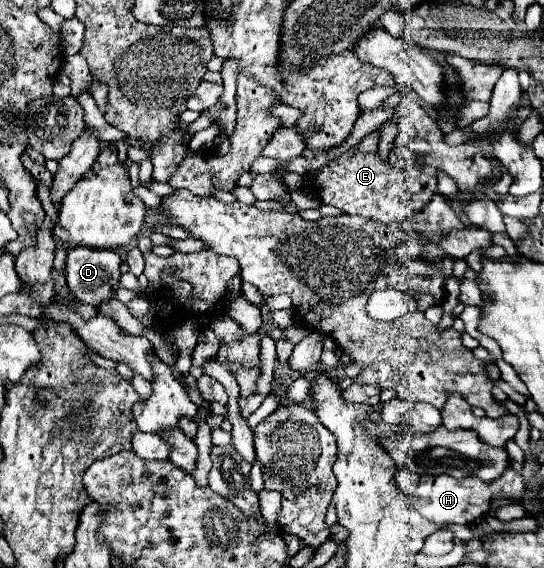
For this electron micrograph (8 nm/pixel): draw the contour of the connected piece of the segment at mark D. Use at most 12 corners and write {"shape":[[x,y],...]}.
{"shape":[[74,246],[66,282],[78,302],[98,306],[116,292],[120,256]]}

